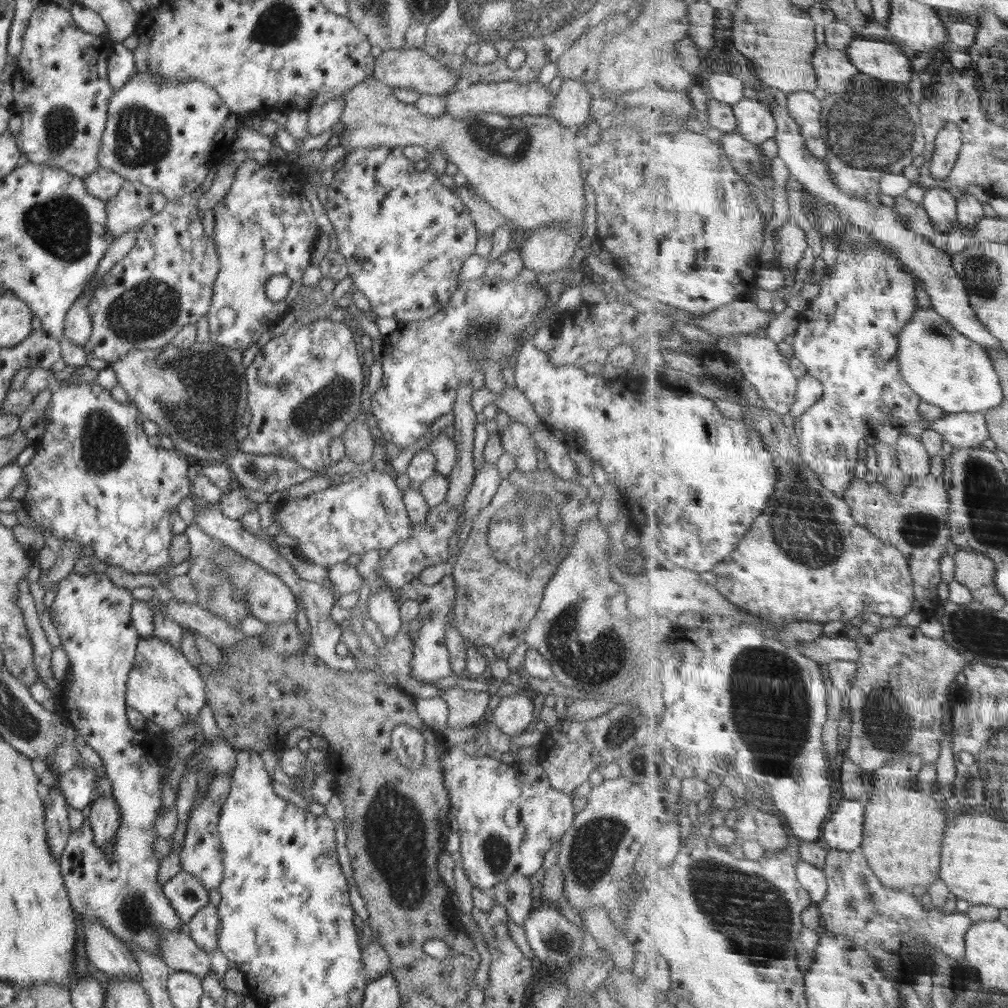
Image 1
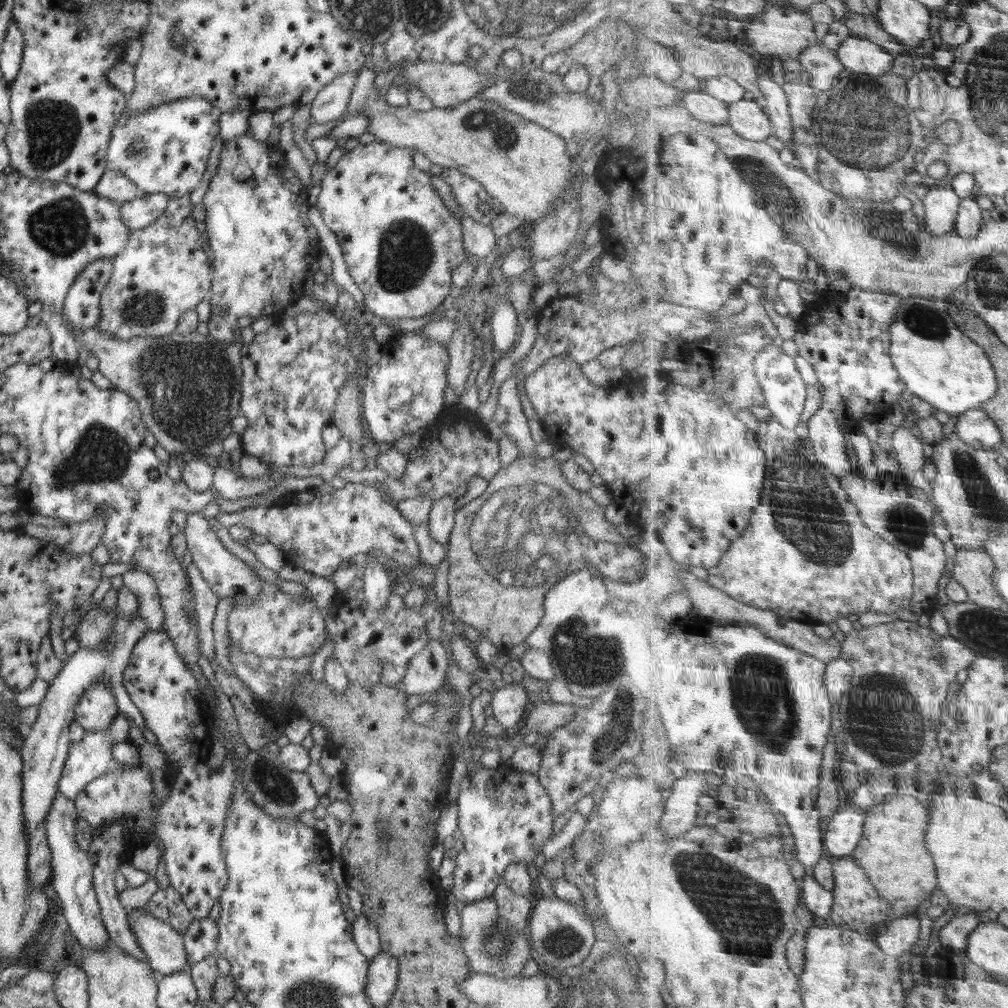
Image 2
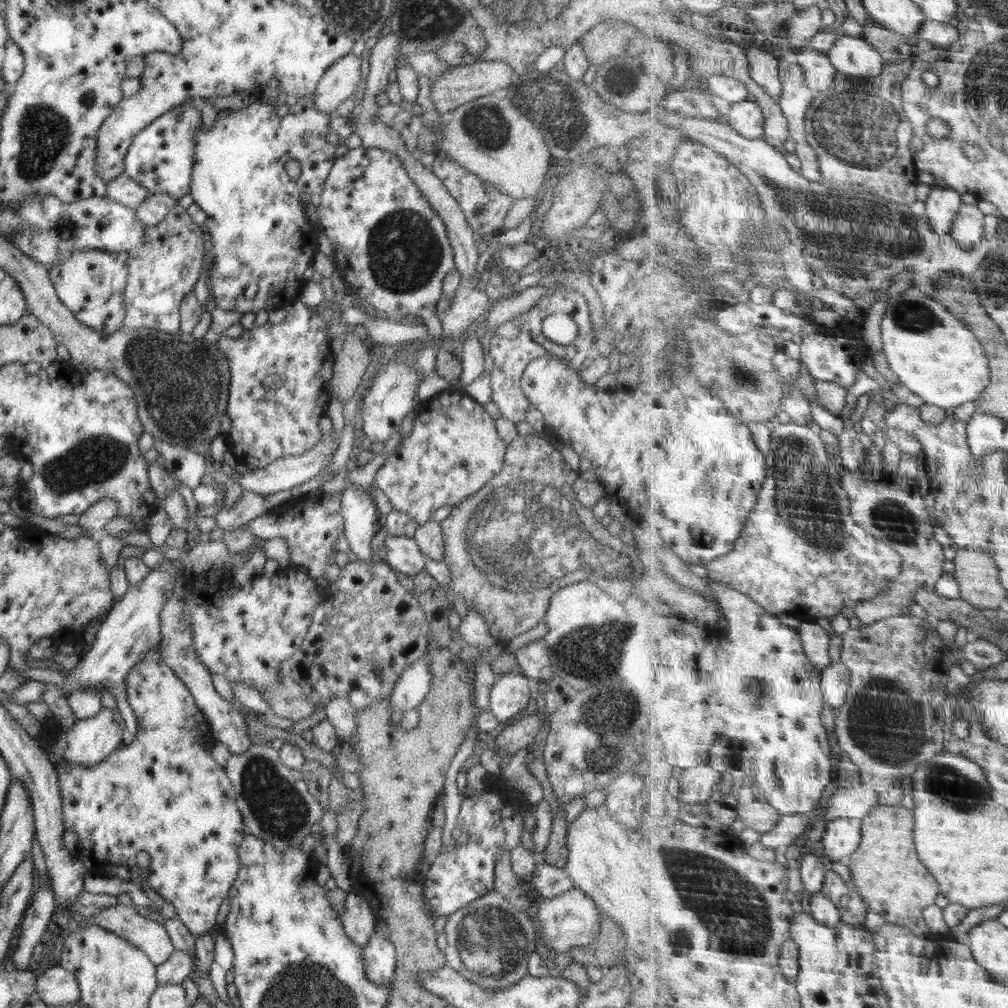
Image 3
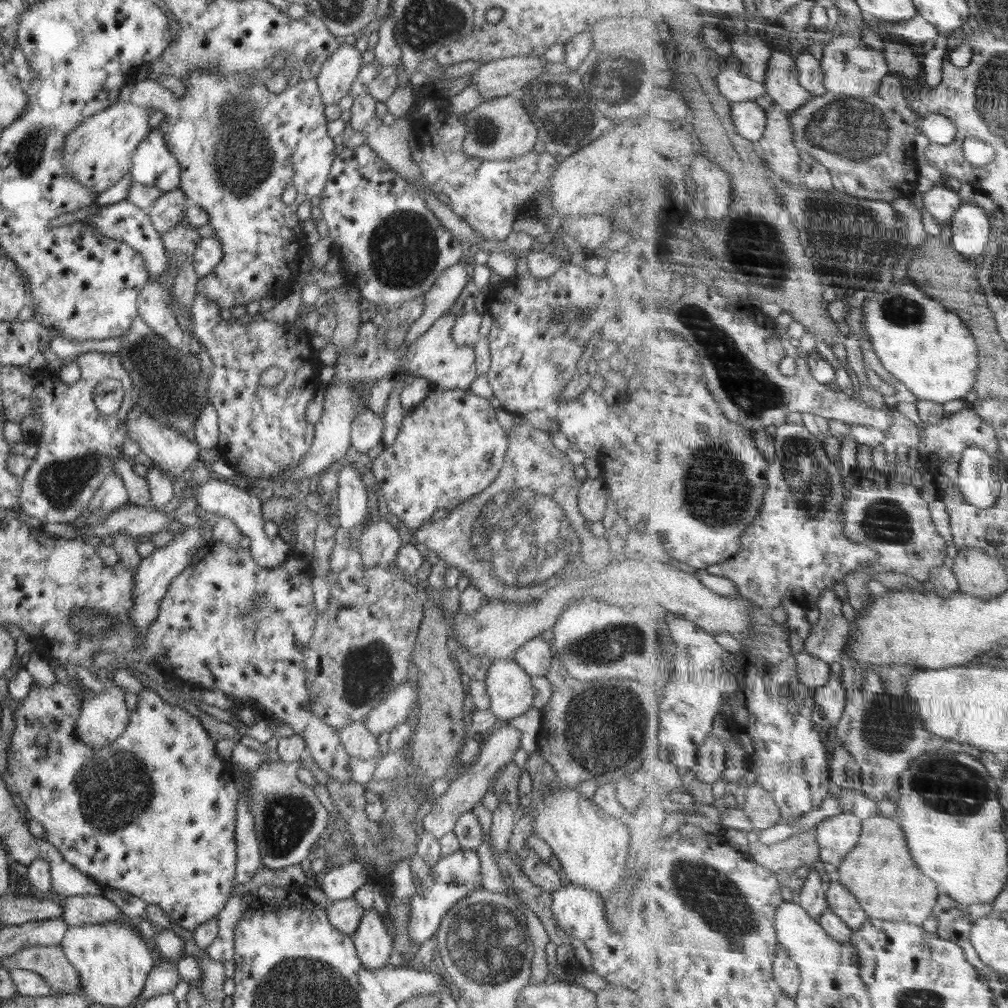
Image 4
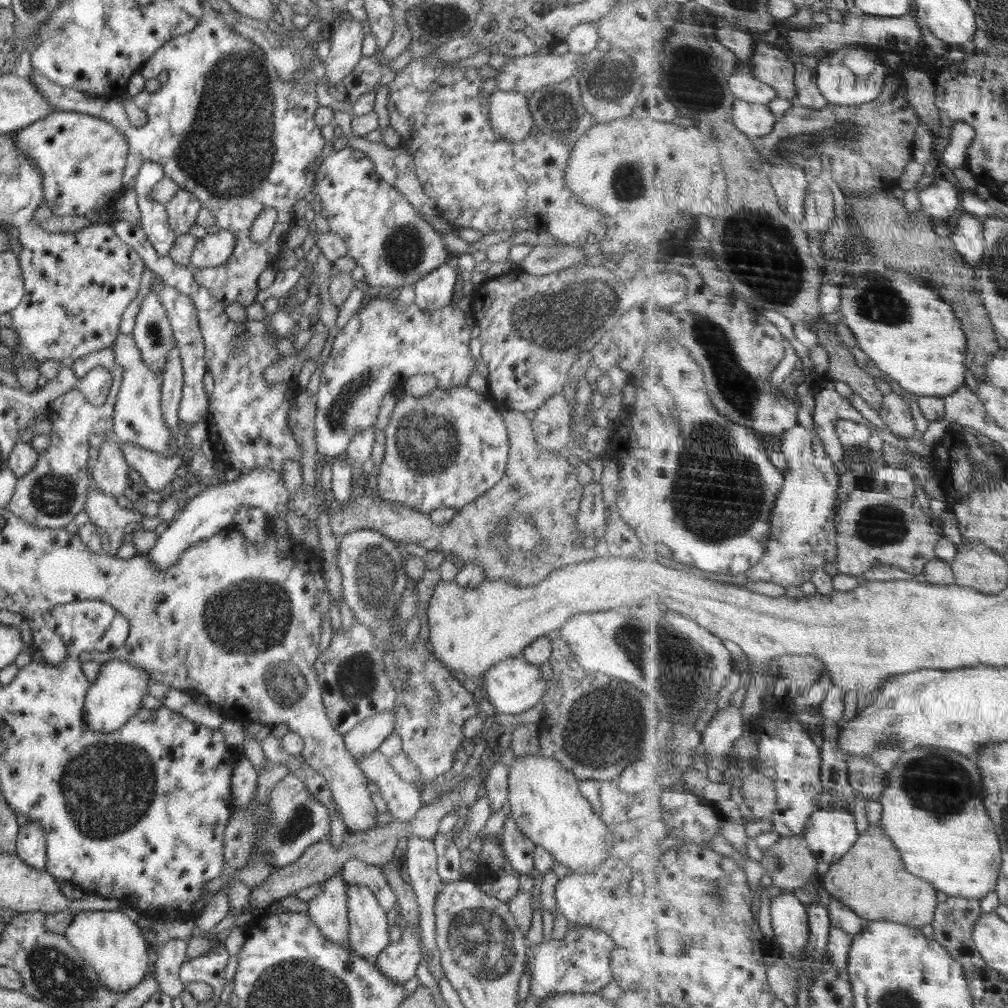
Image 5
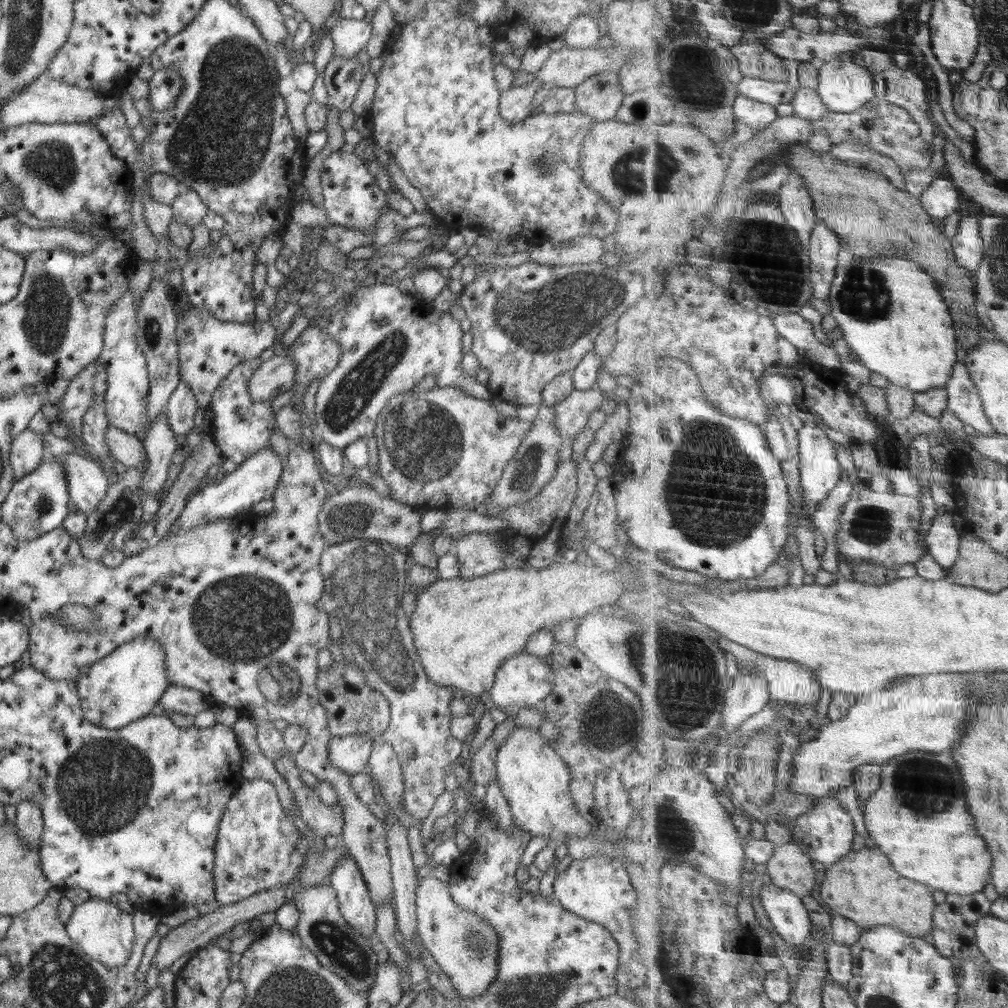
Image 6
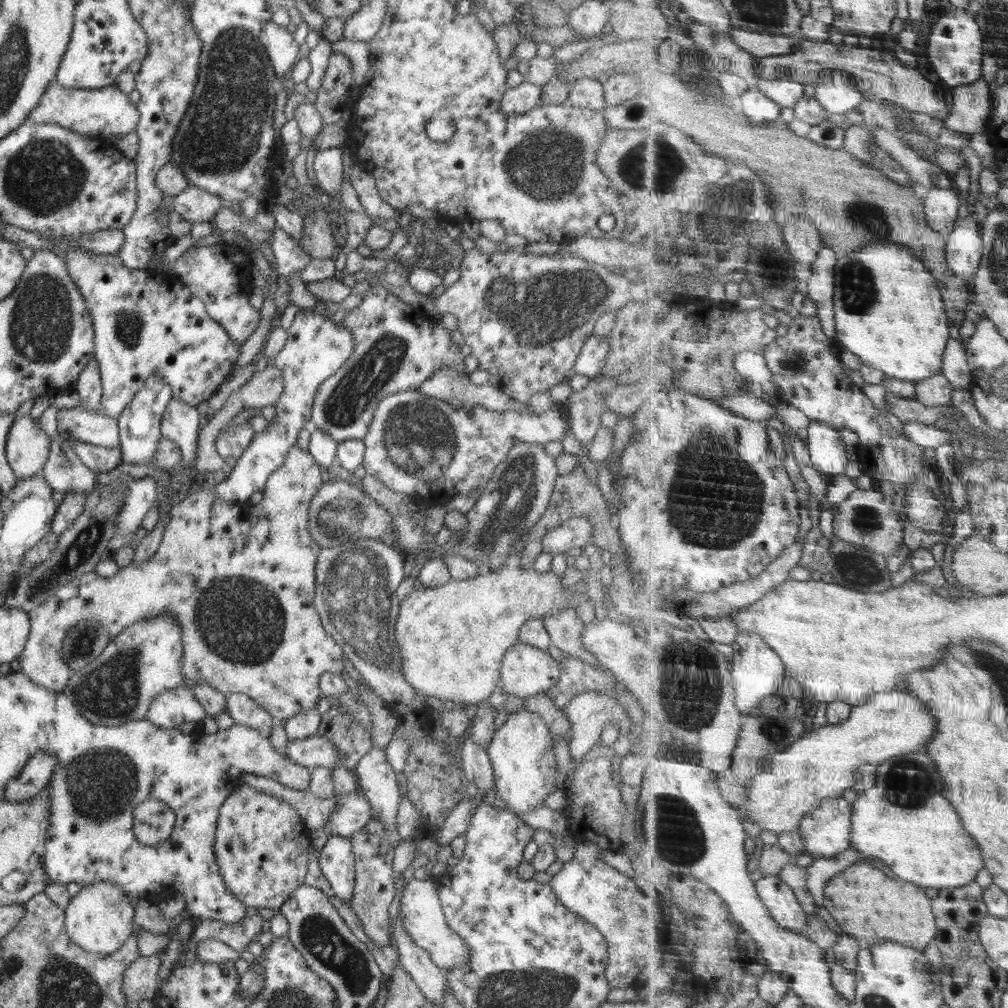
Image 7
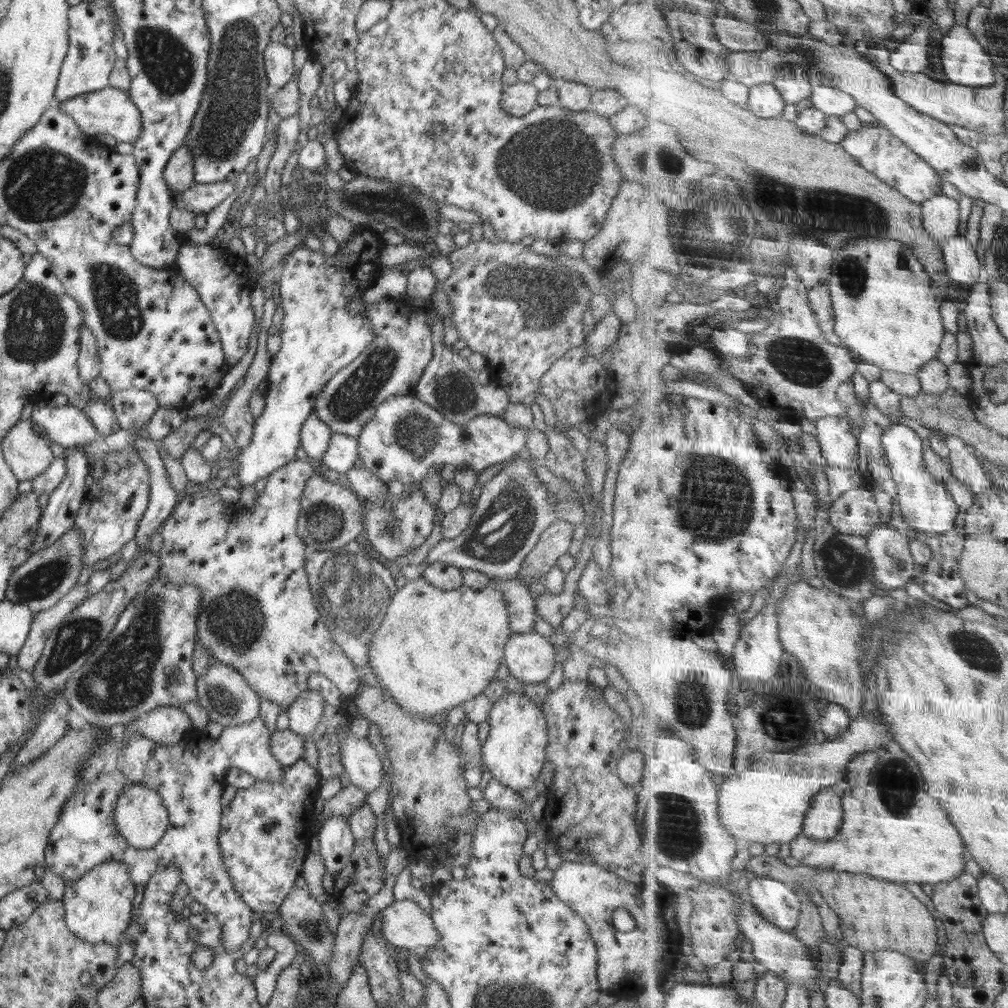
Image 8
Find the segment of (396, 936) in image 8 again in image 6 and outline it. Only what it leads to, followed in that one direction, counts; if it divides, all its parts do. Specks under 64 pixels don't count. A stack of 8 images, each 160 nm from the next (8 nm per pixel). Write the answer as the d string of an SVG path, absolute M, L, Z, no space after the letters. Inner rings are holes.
M433 874L422 880L418 880L415 890L416 916L417 916L417 936L421 938L426 950L431 952L436 964L447 974L452 981L454 988L459 992L459 996L472 998L483 995L491 986L492 980L496 978L498 972L497 952L498 941L495 928L482 920L475 912L470 912L461 908L452 900L448 885L442 883Z

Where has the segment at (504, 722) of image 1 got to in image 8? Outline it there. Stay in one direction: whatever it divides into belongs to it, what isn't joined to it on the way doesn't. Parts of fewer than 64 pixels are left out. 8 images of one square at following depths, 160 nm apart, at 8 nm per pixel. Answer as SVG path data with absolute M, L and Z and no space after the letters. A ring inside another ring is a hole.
M537 632L513 633L503 647L503 663L523 684L546 683L554 671L555 648Z

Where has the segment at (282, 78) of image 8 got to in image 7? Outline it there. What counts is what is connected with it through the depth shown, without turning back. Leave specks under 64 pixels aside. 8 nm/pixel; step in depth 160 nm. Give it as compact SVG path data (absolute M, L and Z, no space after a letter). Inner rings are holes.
M269 20L259 34L260 42L268 53L271 65L279 80L294 66L303 48L296 43L293 34Z

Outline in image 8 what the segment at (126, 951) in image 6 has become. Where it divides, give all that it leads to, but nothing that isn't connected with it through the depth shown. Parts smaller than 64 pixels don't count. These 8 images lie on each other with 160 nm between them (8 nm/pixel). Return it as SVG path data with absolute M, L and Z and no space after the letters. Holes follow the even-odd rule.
M109 860L90 872L79 876L71 886L65 888L63 905L67 927L81 939L92 944L120 945L123 932L131 922L132 900L135 883L128 876L127 866L122 861Z

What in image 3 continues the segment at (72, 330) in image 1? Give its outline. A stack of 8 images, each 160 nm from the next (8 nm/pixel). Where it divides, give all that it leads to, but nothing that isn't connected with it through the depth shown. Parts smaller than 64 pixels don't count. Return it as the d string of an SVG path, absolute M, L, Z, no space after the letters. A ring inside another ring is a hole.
M88 249L70 252L62 256L48 272L48 278L56 289L60 302L74 316L92 330L112 333L122 328L125 317L124 289L127 283L127 252L104 252Z

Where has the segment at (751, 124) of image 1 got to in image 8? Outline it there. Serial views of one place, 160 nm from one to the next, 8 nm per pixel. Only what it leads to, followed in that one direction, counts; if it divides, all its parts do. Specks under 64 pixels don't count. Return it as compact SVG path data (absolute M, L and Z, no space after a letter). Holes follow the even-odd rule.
M772 79L765 83L751 87L751 96L748 98L748 108L760 118L778 118L786 110L787 100Z

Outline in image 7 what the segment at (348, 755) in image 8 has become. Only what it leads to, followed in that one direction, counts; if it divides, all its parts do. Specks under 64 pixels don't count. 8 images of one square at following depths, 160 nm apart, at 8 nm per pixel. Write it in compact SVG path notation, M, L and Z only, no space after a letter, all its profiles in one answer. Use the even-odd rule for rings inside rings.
M375 745L368 752L365 752L365 755L360 758L354 768L354 773L357 776L359 784L359 792L362 792L368 799L368 802L370 802L374 810L375 817L379 818L385 826L386 838L388 838L392 850L394 850L402 840L397 831L396 819L399 804L404 800L404 796L398 791L397 772L398 771L393 769L387 761L385 751Z

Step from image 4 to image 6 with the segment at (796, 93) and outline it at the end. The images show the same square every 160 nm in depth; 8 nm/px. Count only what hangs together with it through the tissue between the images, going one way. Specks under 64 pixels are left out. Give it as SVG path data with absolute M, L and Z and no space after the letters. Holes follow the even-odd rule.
M762 39L756 42L744 42L729 47L741 62L742 72L747 77L758 77L764 80L785 83L788 74L784 74L783 57L772 52Z

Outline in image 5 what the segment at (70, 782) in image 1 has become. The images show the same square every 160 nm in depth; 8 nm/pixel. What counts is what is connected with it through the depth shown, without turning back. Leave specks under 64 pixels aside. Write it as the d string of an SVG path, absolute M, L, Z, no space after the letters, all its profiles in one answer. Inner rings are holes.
M110 660L102 663L100 673L94 683L88 687L83 706L84 726L88 726L92 732L110 734L118 732L142 707L144 696L149 694L148 674L140 668L134 668L128 662Z

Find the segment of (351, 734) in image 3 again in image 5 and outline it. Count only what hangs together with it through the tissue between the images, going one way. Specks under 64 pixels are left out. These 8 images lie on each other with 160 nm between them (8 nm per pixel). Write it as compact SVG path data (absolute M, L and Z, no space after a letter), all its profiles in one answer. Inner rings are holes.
M379 749L356 758L356 762L367 778L377 784L380 794L387 802L387 812L395 820L410 822L426 802L423 791L417 785L403 780Z

